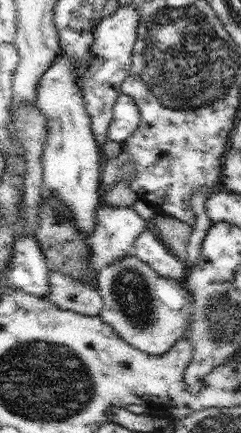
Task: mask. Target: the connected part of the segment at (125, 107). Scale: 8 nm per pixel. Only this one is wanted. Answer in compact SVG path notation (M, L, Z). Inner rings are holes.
M122 92L113 108L113 119L108 127L107 139L122 143L138 128L141 115L134 98Z

